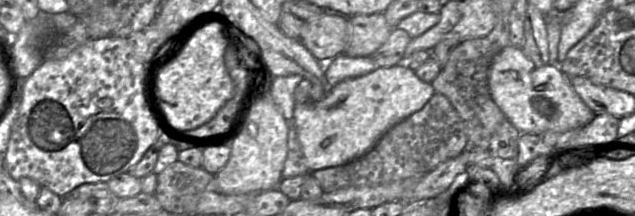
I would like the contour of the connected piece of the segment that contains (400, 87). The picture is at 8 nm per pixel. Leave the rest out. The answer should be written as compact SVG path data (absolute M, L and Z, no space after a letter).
M405 65L381 68L333 86L316 105L295 104L293 122L309 172L343 166L364 157L395 125L421 110L435 94L431 83L420 80L415 71Z

